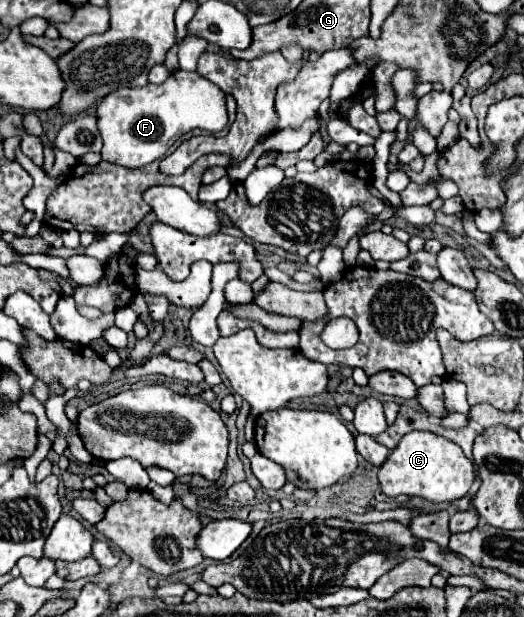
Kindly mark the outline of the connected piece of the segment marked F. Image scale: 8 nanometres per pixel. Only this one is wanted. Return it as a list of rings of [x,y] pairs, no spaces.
[[[178,69],[160,85],[148,83],[138,89],[120,87],[112,91],[96,107],[96,123],[104,141],[102,159],[136,169],[162,159],[170,147],[192,129],[222,131],[228,123],[226,95],[196,71]]]

